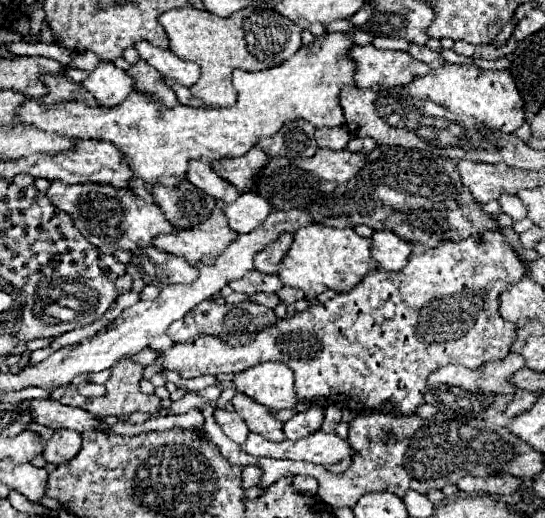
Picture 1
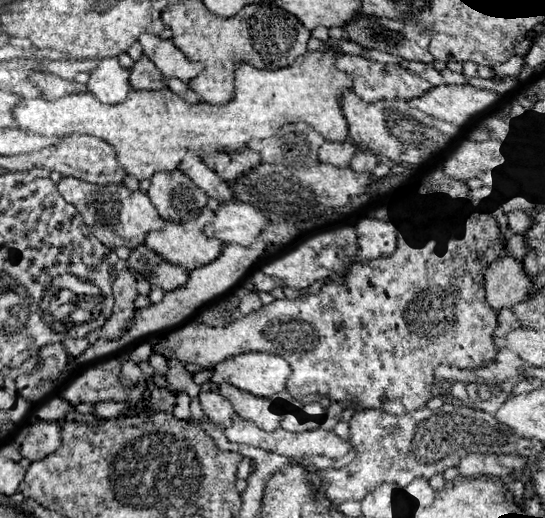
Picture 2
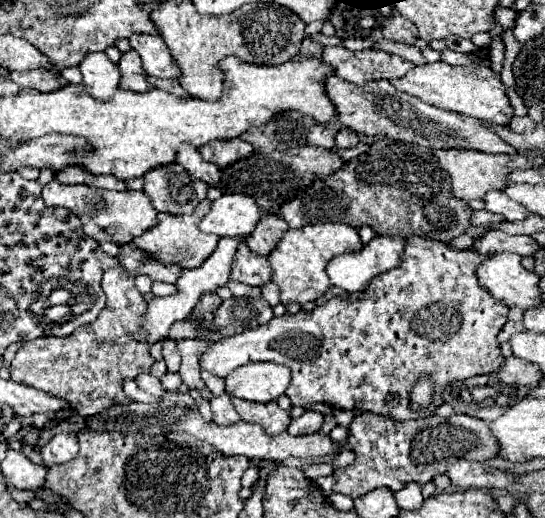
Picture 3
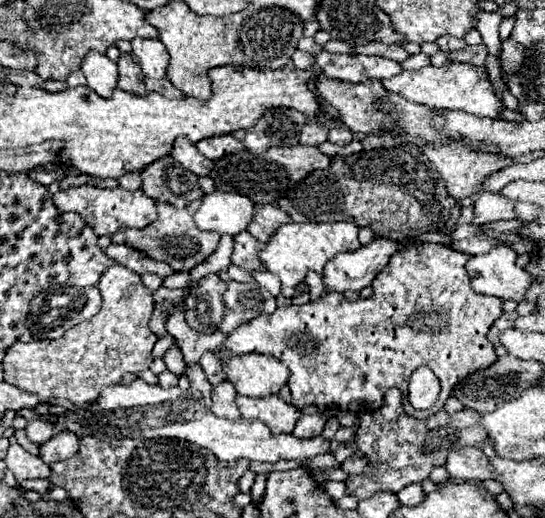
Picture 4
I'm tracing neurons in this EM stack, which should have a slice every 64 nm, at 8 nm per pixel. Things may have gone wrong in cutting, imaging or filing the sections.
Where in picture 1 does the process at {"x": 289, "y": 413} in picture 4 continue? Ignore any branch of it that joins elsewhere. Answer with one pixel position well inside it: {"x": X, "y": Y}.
{"x": 258, "y": 418}

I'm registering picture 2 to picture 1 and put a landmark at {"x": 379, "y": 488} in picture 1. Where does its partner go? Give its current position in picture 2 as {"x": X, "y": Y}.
{"x": 385, "y": 484}

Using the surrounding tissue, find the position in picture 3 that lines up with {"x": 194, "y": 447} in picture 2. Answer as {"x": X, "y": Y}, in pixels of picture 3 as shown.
{"x": 206, "y": 458}

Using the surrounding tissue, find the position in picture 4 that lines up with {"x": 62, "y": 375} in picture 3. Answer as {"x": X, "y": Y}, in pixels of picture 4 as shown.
{"x": 56, "y": 378}

